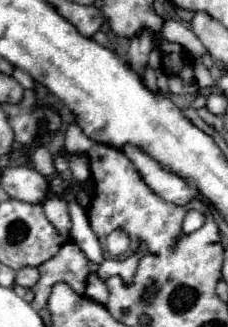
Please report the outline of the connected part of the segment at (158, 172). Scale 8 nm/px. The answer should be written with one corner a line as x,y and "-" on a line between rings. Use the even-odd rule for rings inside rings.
123,145
121,151
131,157
131,163
135,165
135,169
139,169
147,185
165,201
175,205
187,205
195,197
195,191
187,185
187,181
183,181
183,177
167,173
167,169
163,169
163,165
159,165
159,161
155,161
153,157
147,157
143,149
135,149
135,145

